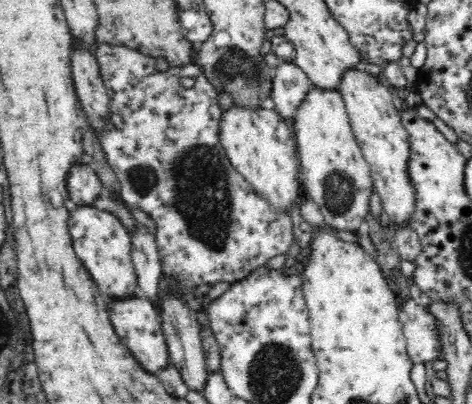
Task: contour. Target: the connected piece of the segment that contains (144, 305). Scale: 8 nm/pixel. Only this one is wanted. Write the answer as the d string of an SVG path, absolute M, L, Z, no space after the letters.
M136 296L128 298L107 299L108 315L116 334L136 357L142 368L152 374L157 374L168 366L169 354L166 348L166 339L163 333L163 320L159 316L159 310L150 300L140 299Z

